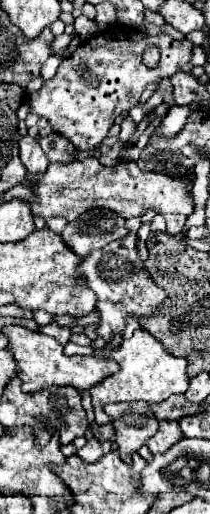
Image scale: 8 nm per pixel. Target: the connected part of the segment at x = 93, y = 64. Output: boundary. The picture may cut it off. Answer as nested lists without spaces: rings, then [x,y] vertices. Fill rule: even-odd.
[[[118,26],[118,28],[112,28],[112,30],[100,32],[98,36],[92,36],[90,40],[82,42],[74,50],[72,58],[60,62],[56,76],[52,80],[46,80],[40,90],[24,96],[24,102],[30,104],[30,112],[32,114],[38,114],[38,116],[50,120],[54,132],[60,132],[78,150],[92,150],[92,148],[96,148],[98,144],[103,143],[108,137],[108,132],[116,118],[120,114],[128,112],[132,106],[136,106],[136,102],[140,100],[140,94],[146,90],[146,86],[152,84],[152,82],[160,82],[162,78],[172,78],[176,72],[180,72],[182,66],[186,62],[190,62],[192,50],[194,50],[194,44],[190,40],[174,40],[168,34],[150,36],[150,34],[144,34],[144,32],[136,30],[136,28],[122,28],[122,26]],[[148,44],[156,44],[162,50],[160,64],[158,64],[158,68],[152,68],[152,70],[146,68],[142,64],[142,58],[140,58],[142,50]]]

